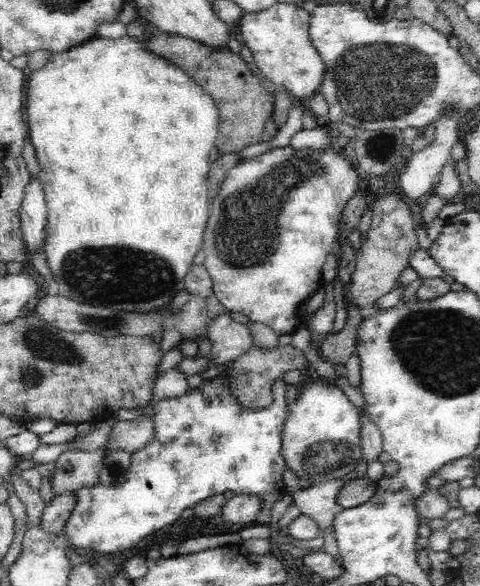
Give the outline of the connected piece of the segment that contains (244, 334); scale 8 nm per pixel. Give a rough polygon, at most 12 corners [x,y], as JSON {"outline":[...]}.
{"outline":[[227,311],[207,330],[213,367],[254,346],[248,326]]}

